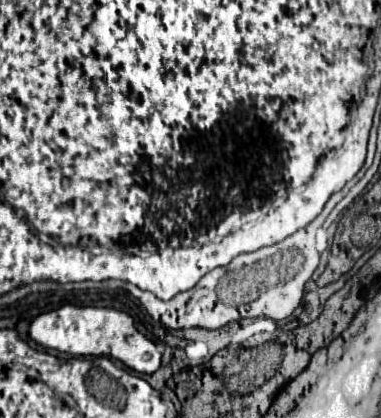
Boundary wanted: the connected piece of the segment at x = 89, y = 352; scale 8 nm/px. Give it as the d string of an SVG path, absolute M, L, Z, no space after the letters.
M61 305L59 309L39 313L29 321L29 337L43 347L57 349L61 353L83 355L83 357L111 357L121 361L125 367L139 373L155 373L161 365L161 351L153 341L137 331L131 315L113 307L77 307Z

